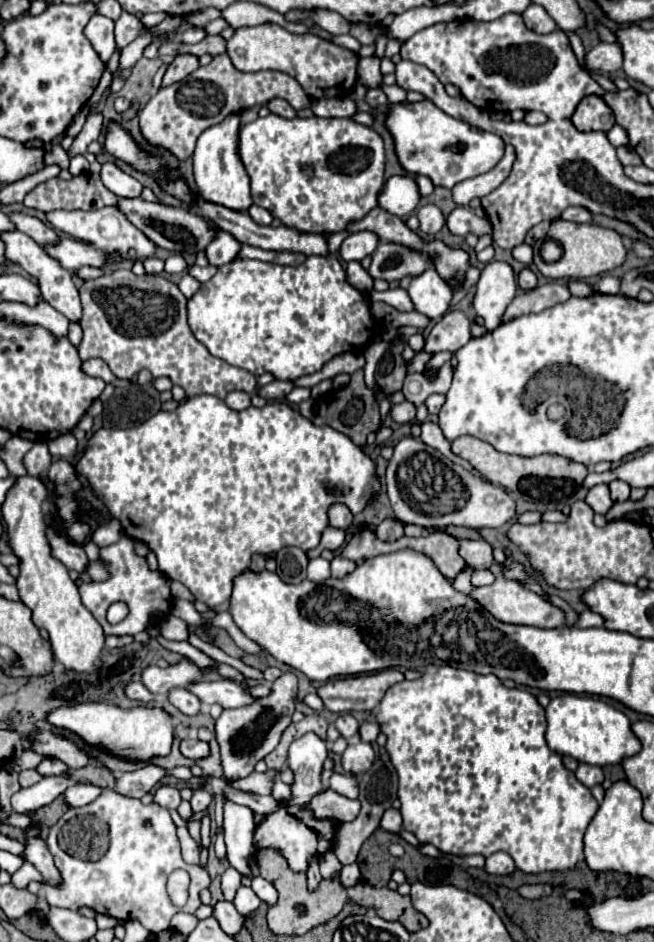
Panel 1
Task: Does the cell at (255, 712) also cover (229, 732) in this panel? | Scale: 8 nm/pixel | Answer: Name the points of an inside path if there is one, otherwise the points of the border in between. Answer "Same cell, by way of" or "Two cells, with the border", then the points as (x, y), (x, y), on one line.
Same cell, by way of (241, 721)

